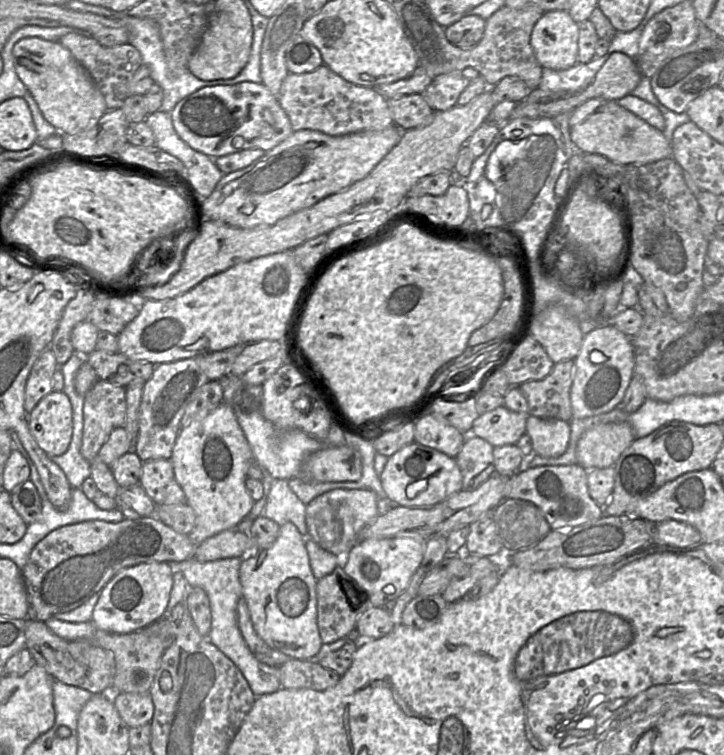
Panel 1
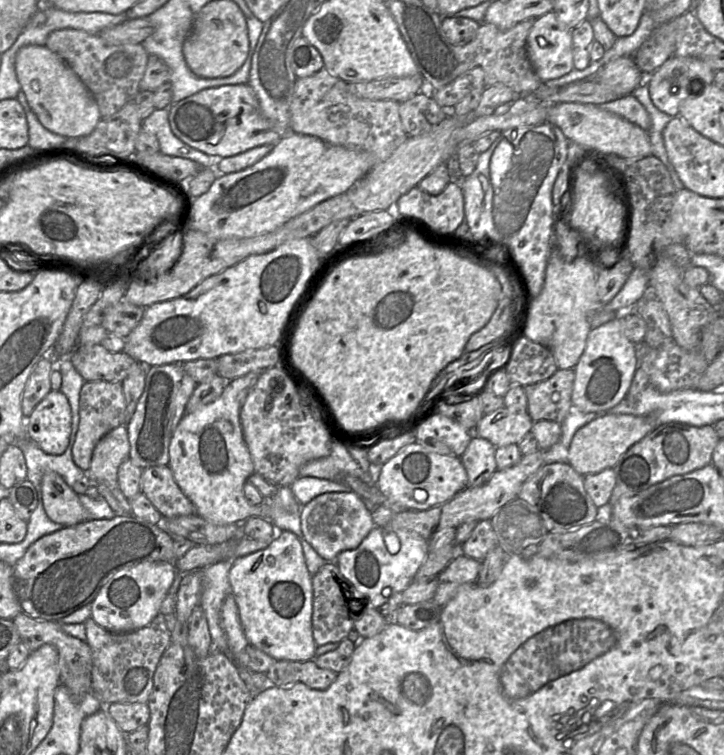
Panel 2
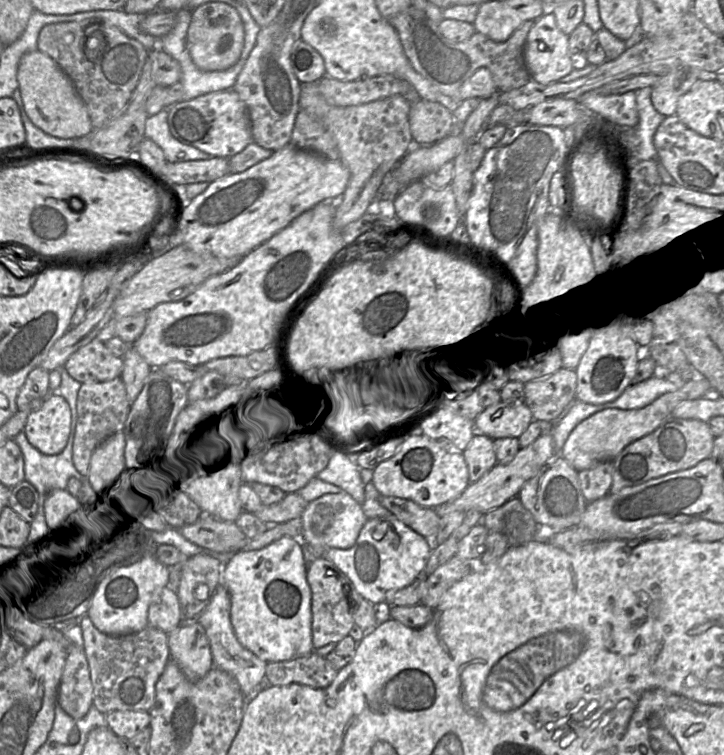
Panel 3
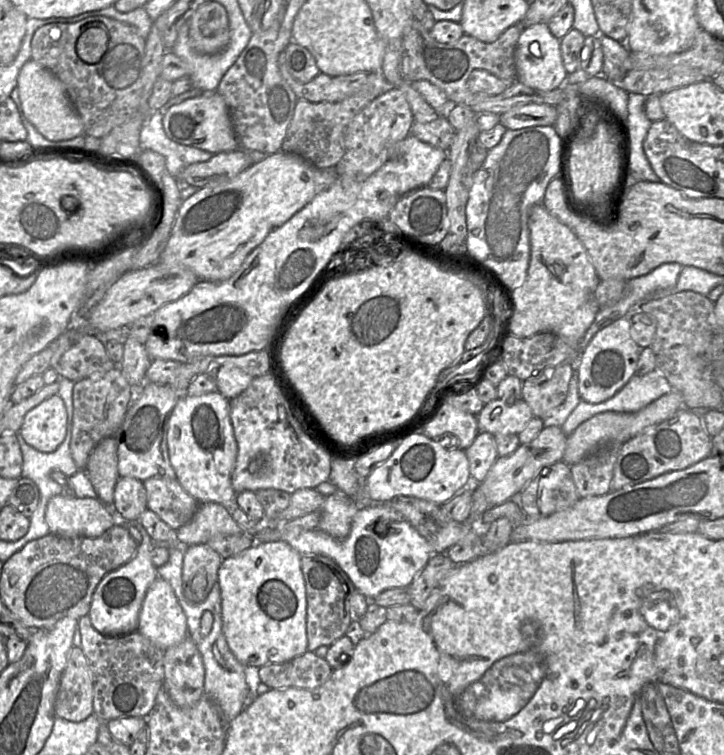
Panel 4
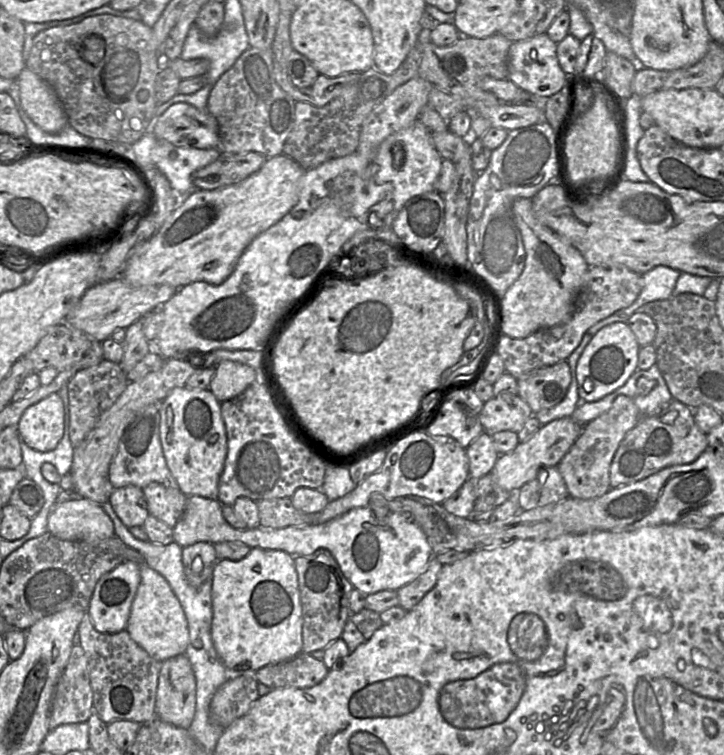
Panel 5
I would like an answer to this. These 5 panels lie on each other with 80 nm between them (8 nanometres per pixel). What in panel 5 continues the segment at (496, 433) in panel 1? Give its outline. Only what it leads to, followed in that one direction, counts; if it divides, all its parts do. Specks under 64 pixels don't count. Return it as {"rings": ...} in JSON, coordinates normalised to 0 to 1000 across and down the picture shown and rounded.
{"rings":[[[689,522],[674,530],[662,548],[670,572],[681,576],[691,571],[718,572],[728,555],[736,550],[732,538],[715,522]]]}

